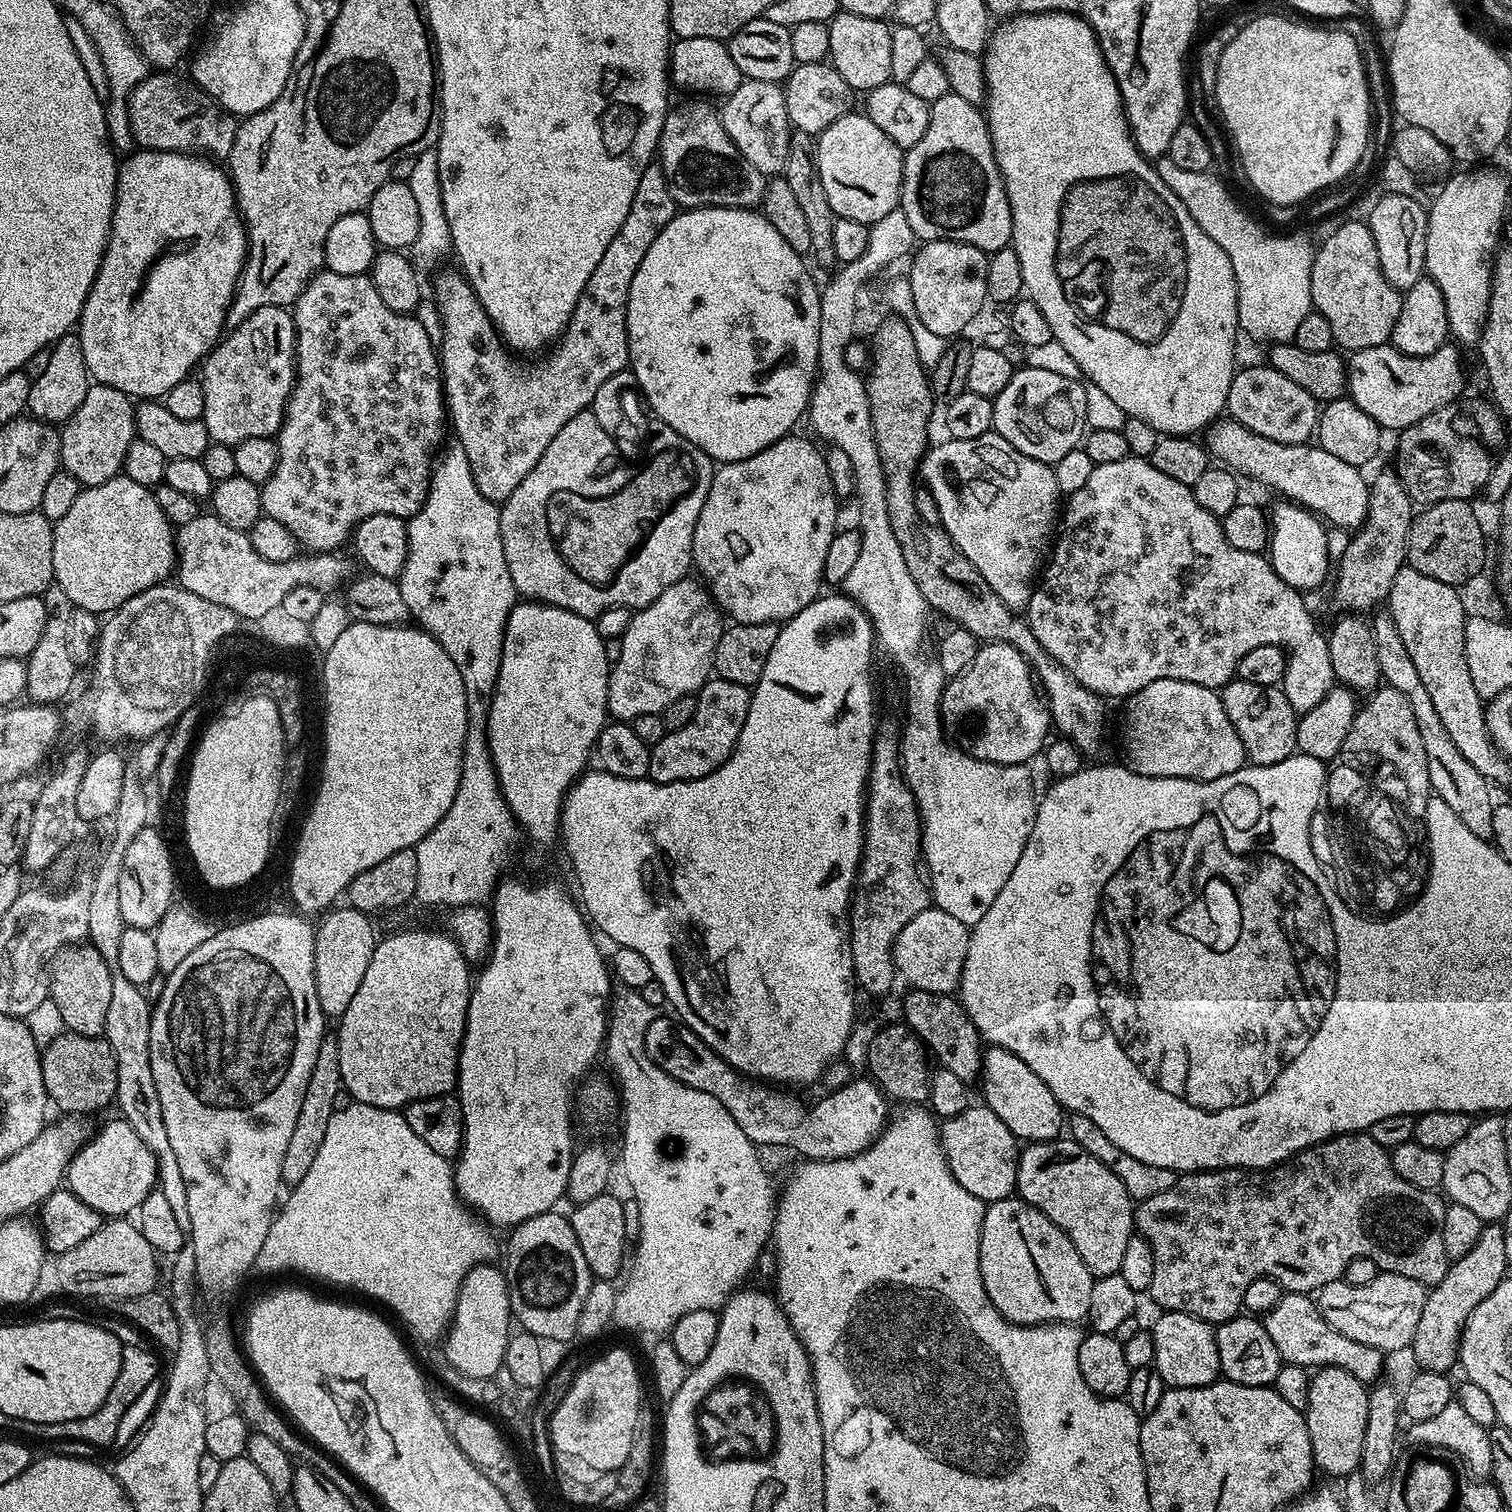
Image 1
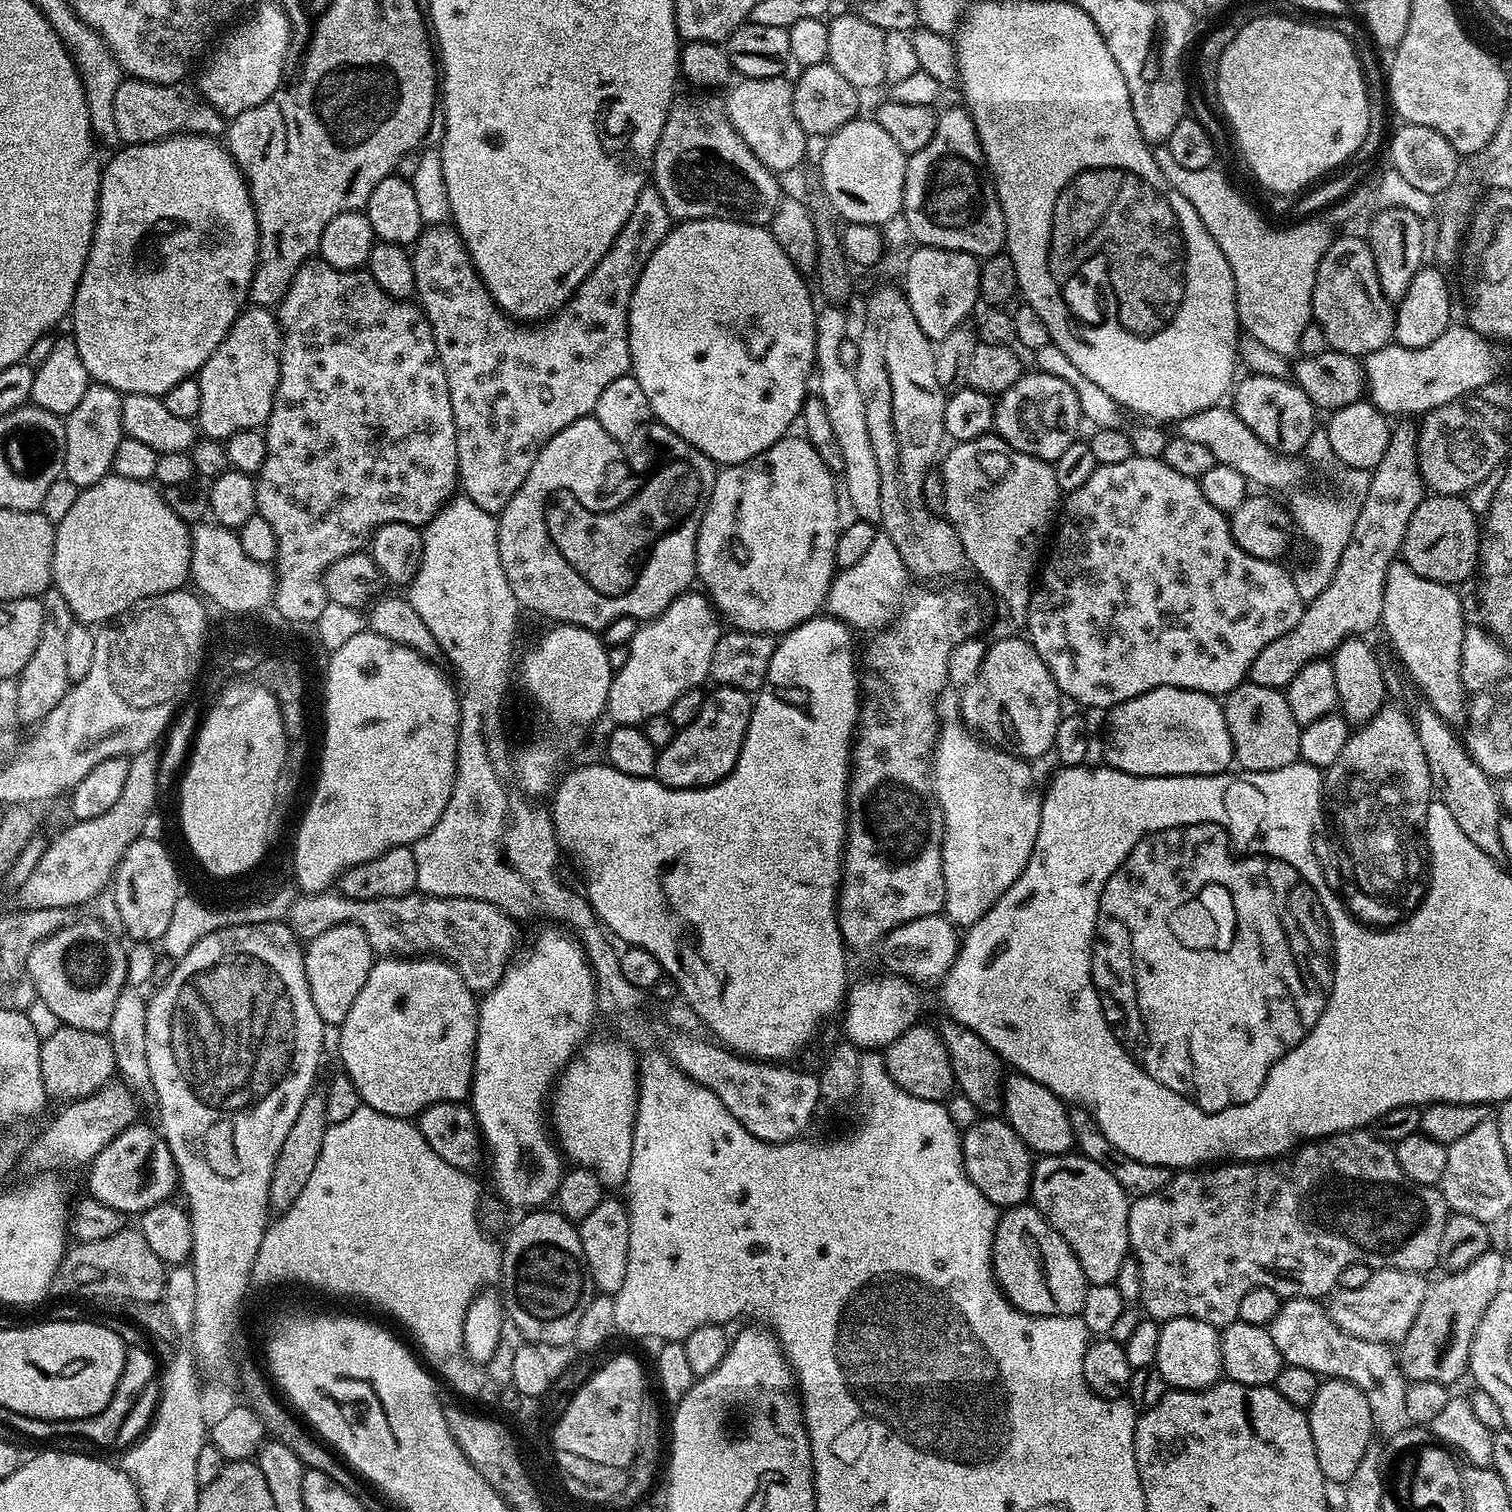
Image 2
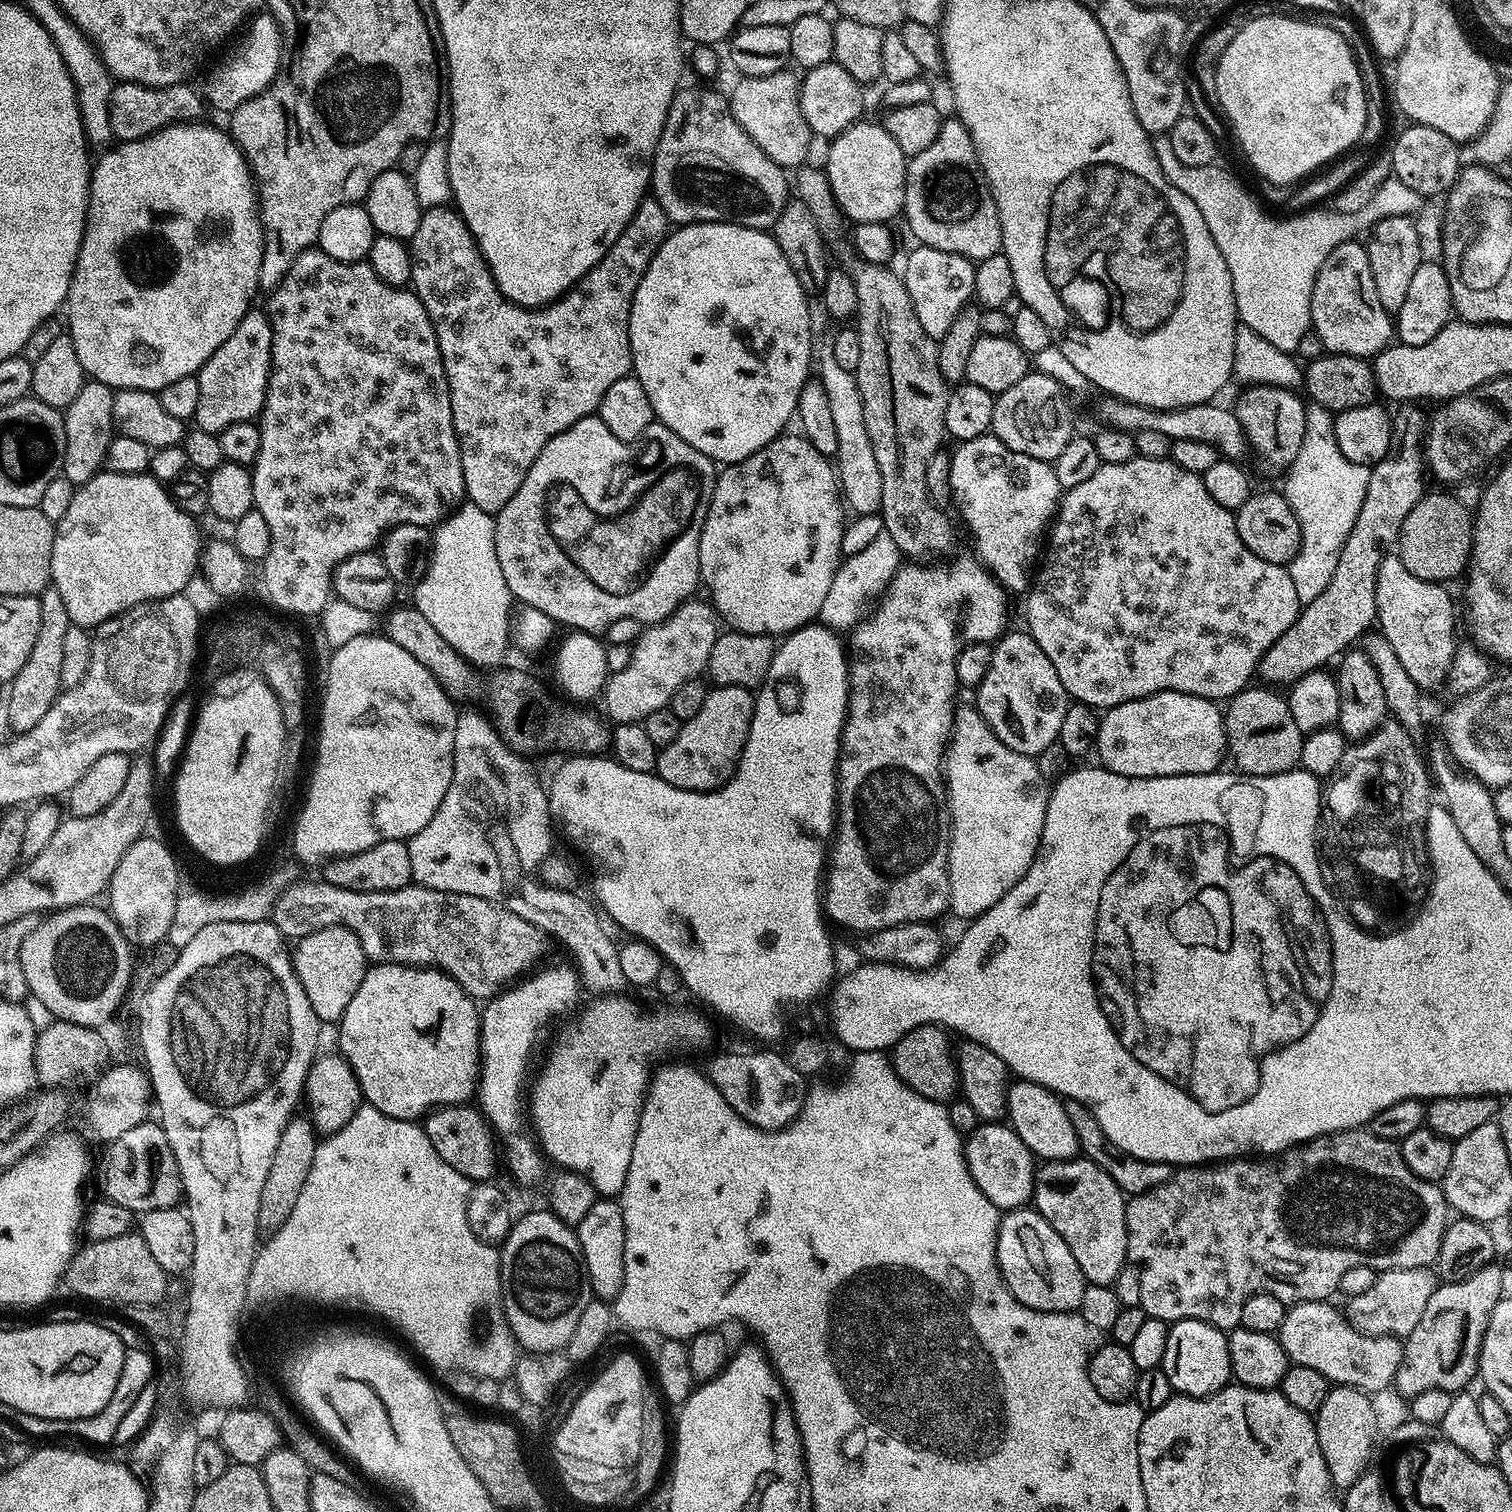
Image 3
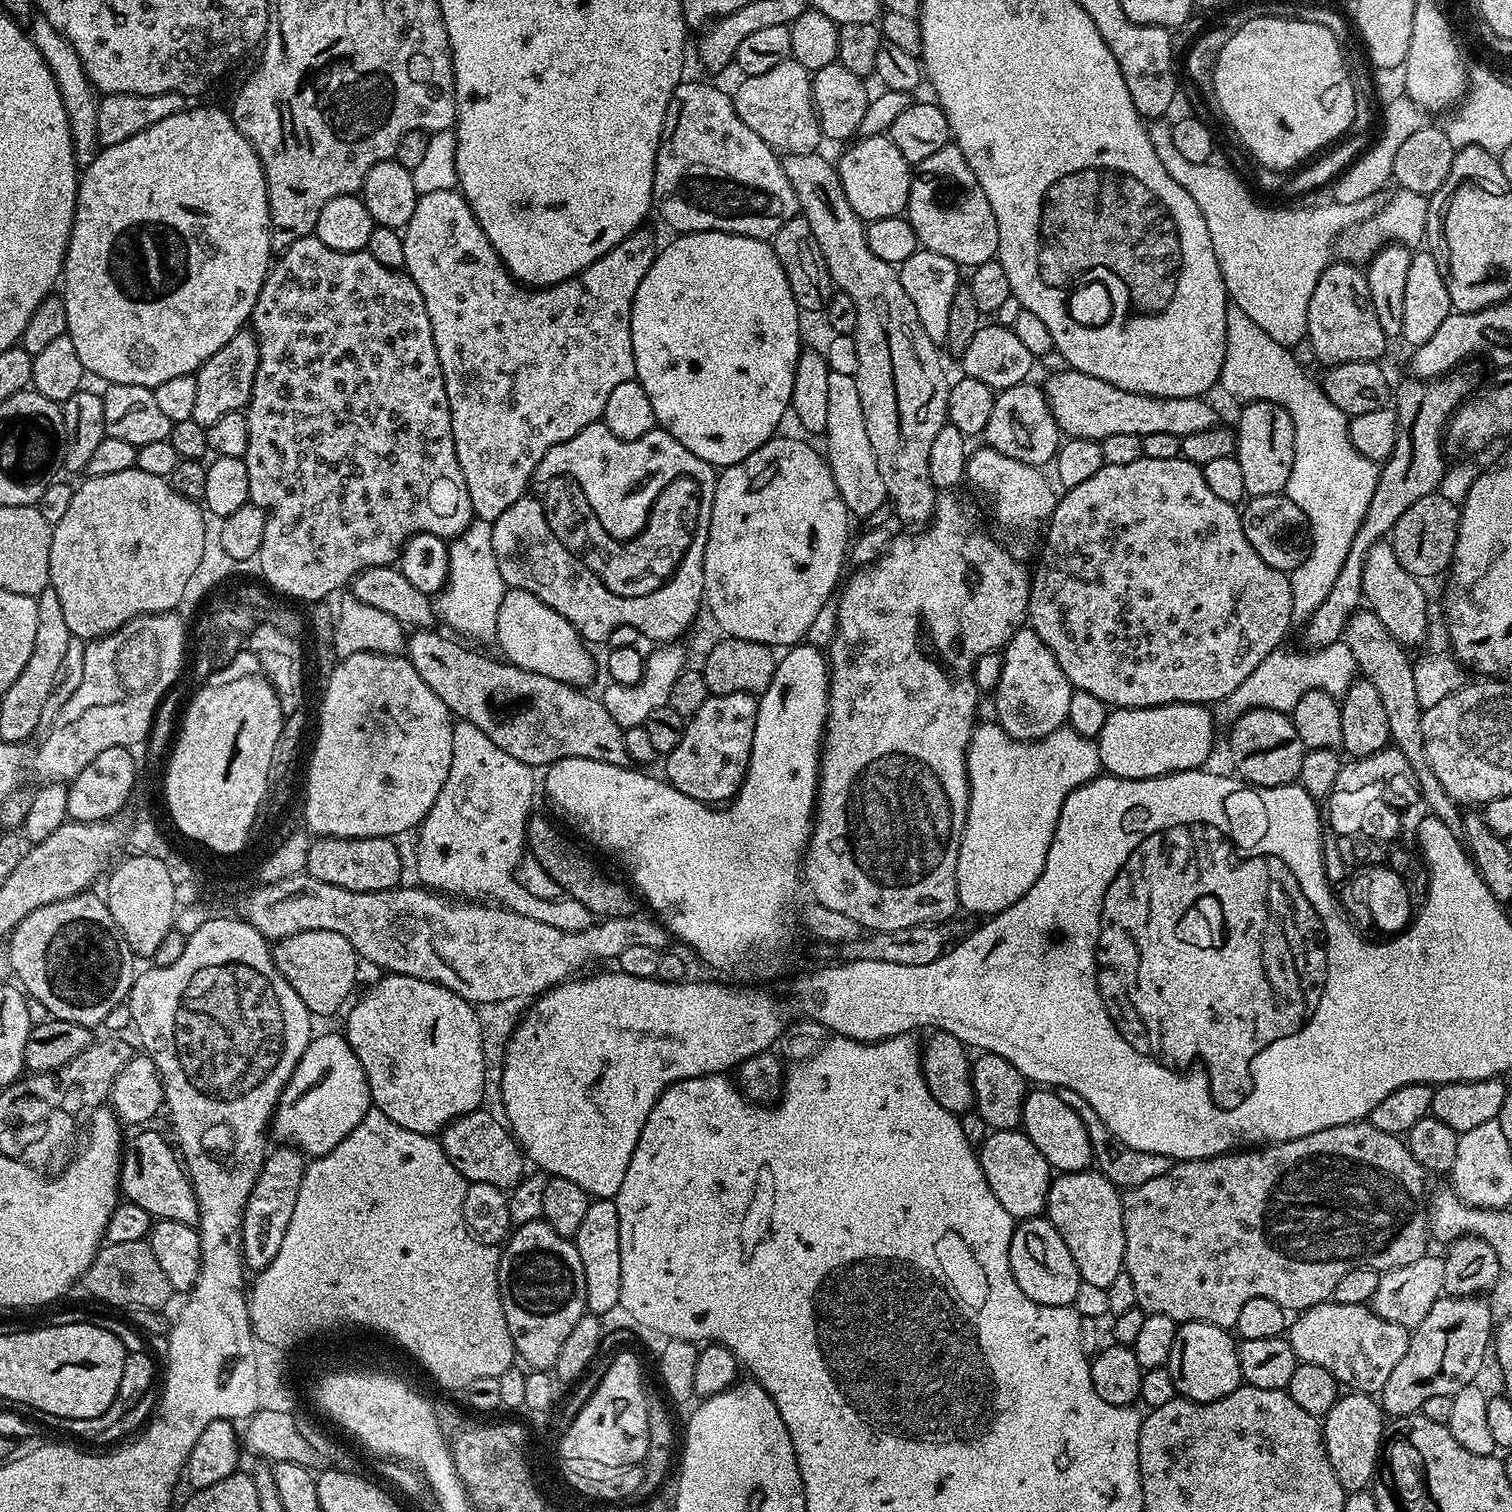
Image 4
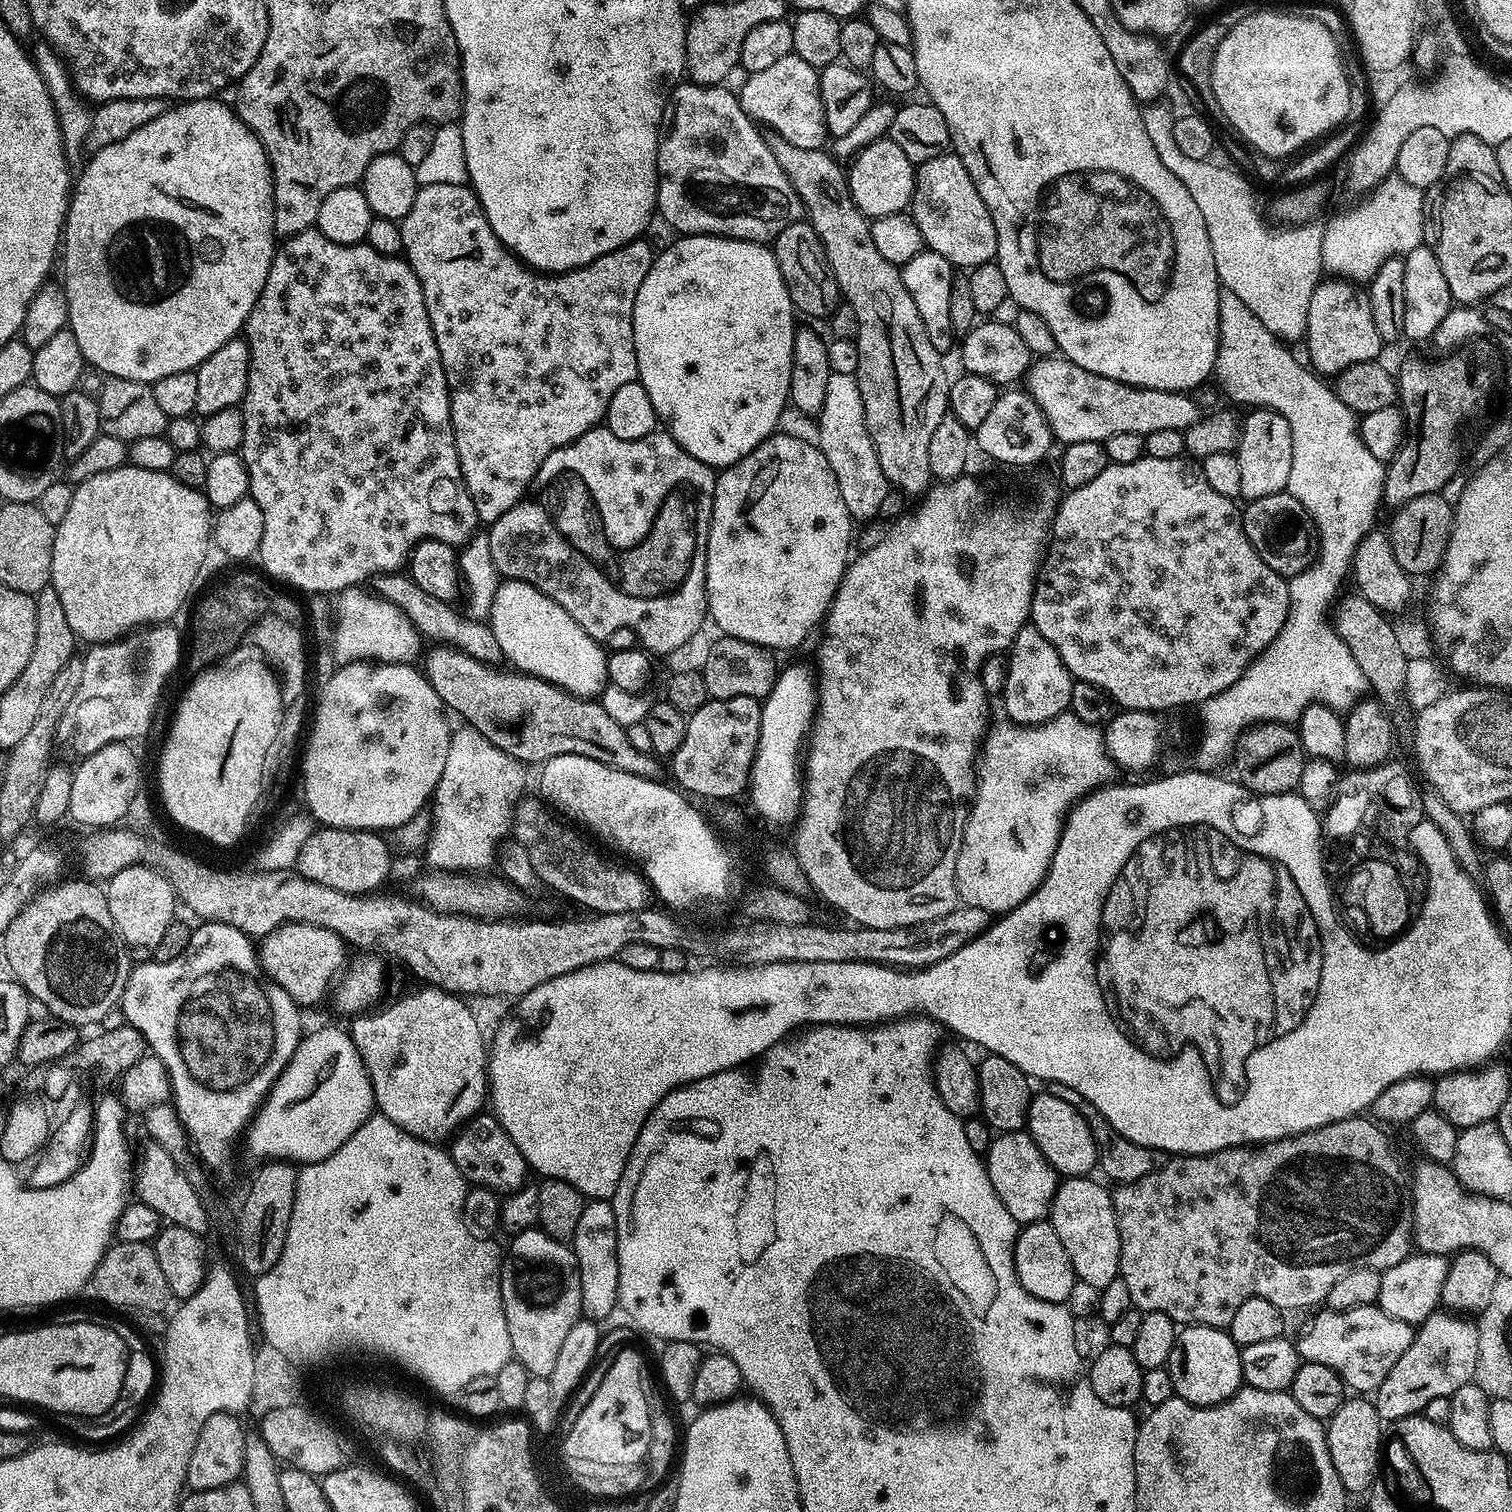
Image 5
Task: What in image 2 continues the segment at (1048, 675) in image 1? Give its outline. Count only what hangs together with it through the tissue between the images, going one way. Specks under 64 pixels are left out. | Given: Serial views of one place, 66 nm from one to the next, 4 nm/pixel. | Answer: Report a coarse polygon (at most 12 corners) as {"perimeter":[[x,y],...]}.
{"perimeter":[[899,287],[863,311],[854,371],[882,482],[878,524],[911,575],[966,568],[929,510],[946,440],[936,350]]}

